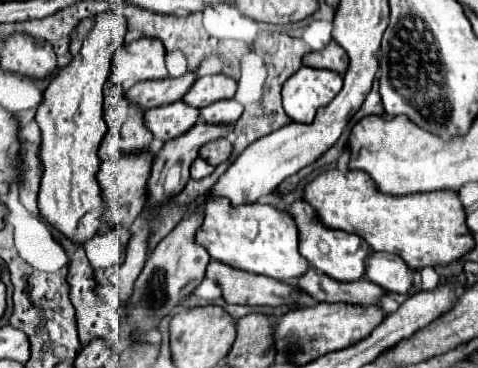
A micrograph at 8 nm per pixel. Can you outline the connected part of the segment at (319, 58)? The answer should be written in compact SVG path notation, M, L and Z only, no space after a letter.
M331 41L325 49L305 55L303 65L313 67L313 69L331 69L331 71L343 75L349 67L349 61L347 61L347 53L335 41Z

